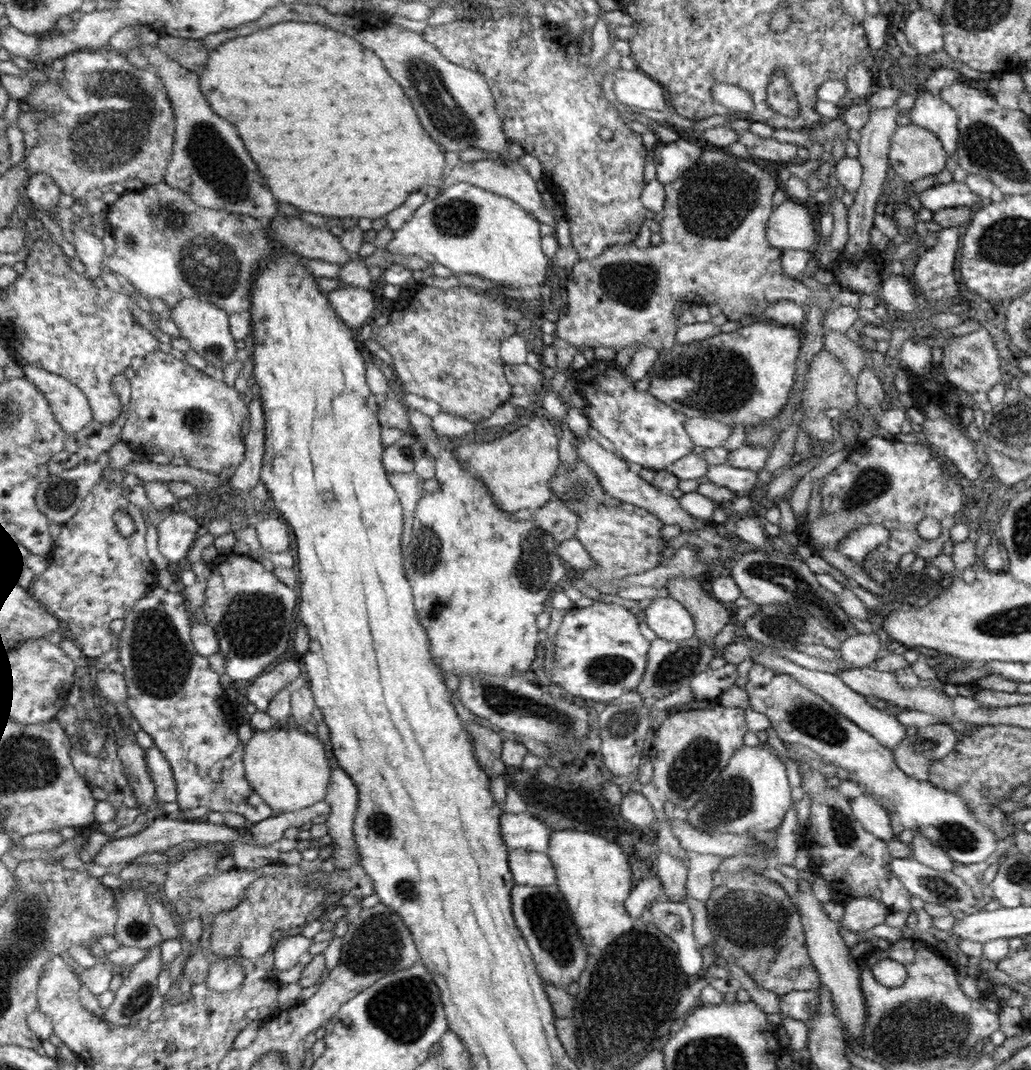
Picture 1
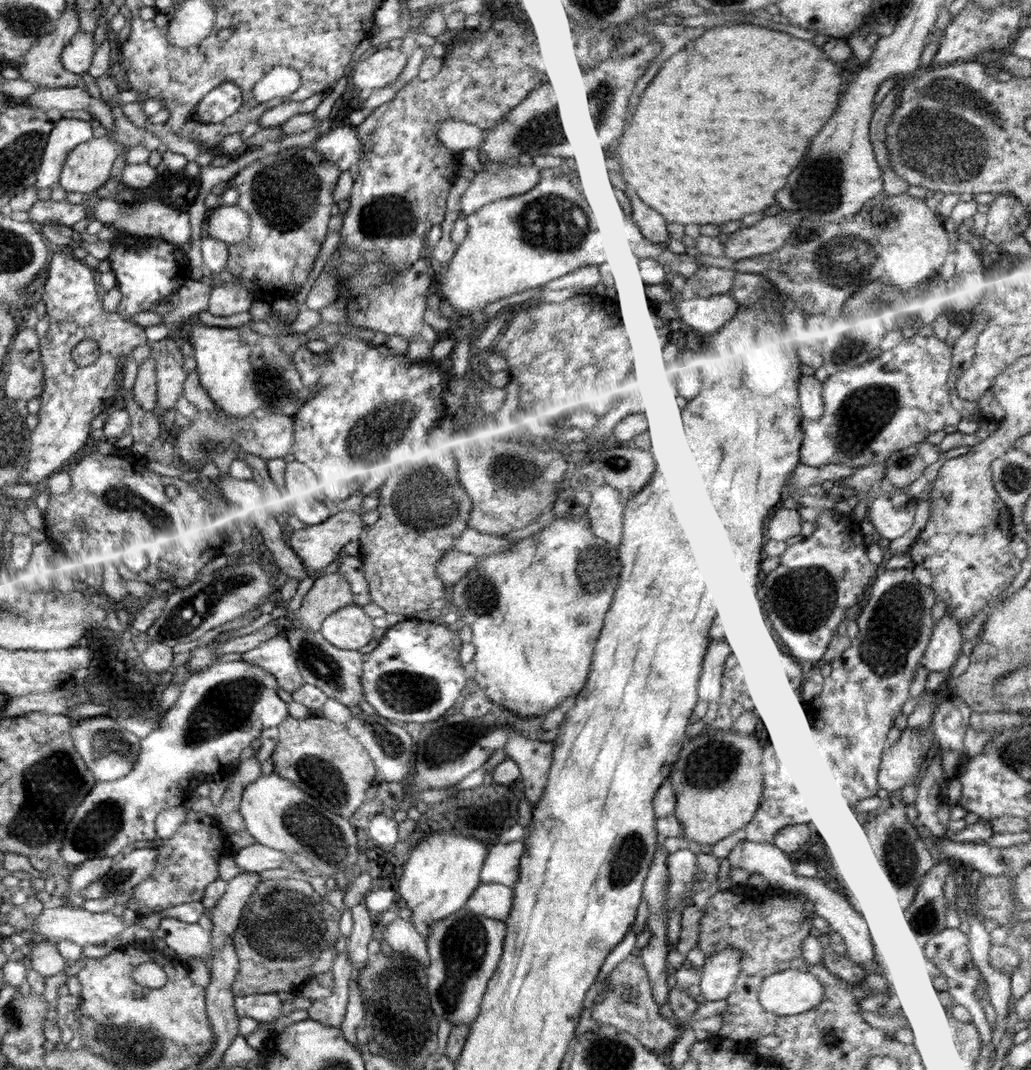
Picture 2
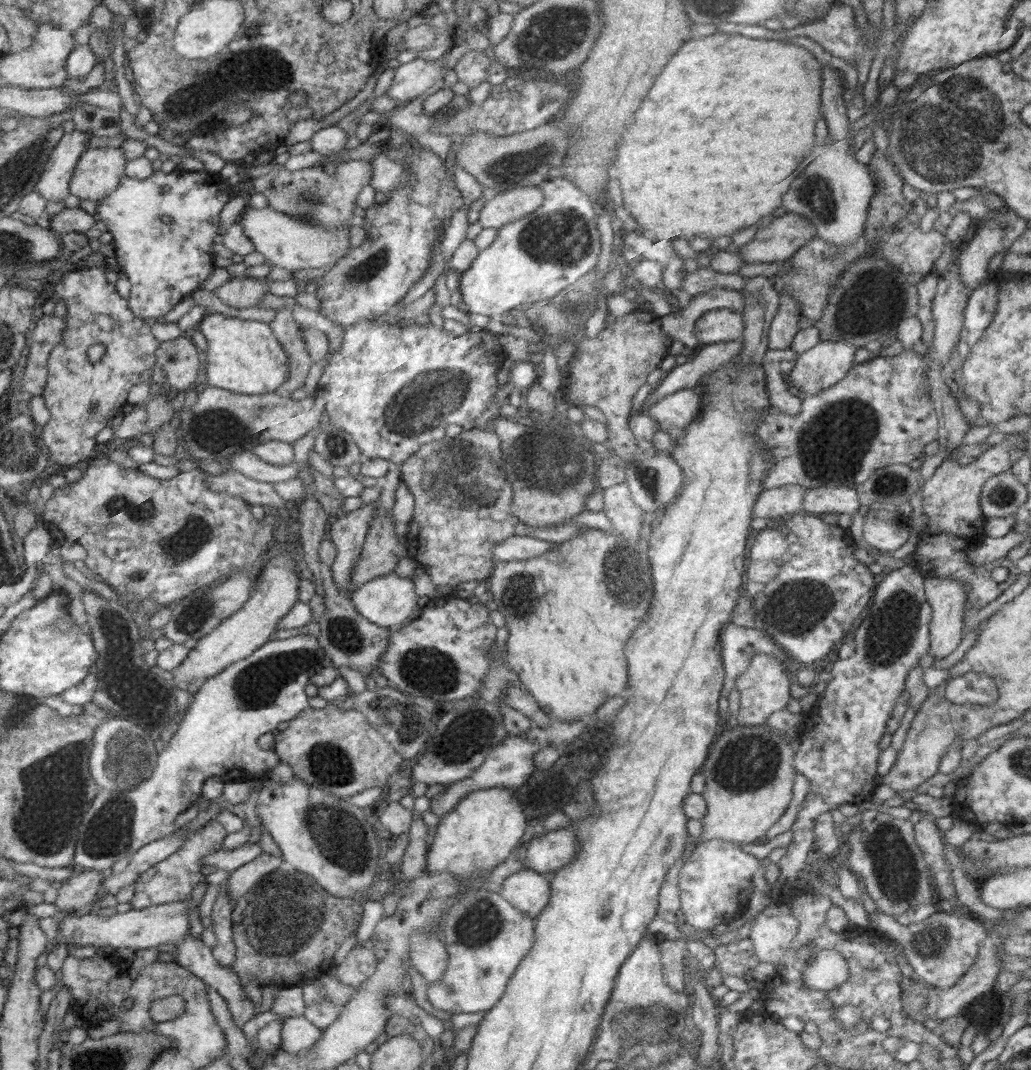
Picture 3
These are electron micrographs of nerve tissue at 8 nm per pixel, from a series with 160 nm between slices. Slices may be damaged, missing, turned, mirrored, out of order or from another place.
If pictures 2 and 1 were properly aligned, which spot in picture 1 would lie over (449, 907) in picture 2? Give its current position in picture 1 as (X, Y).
(571, 883)

